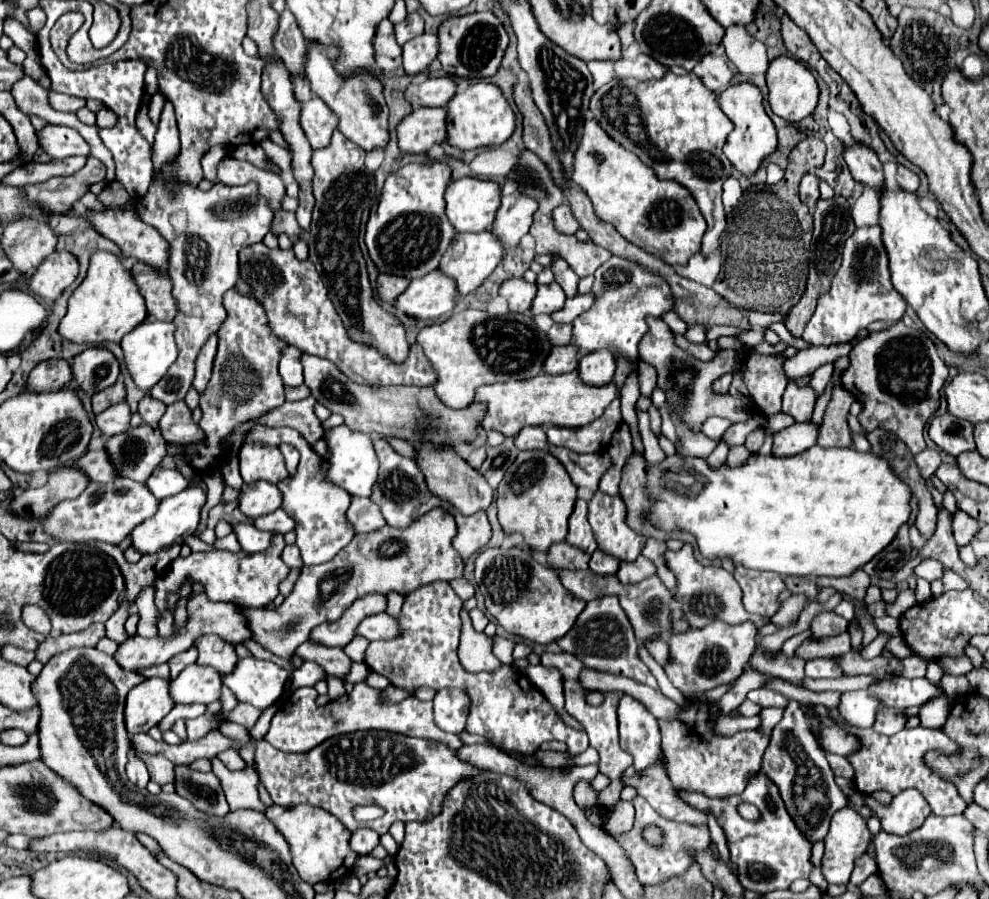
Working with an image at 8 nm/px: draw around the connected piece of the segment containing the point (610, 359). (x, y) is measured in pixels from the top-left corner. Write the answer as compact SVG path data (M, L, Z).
M606 348L592 350L592 354L586 354L578 366L580 378L590 386L608 384L614 376L614 370L616 370L616 360Z

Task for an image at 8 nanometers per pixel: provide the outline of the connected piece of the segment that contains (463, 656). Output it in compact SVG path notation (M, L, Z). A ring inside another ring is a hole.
M460 610L462 618L462 636L460 636L460 648L458 648L458 658L460 664L468 672L482 672L482 670L494 670L500 666L500 660L492 654L494 638L480 634L472 628L468 610Z

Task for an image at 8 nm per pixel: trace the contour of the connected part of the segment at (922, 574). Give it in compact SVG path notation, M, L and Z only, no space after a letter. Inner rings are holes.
M928 558L928 560L922 560L922 562L914 568L914 574L916 574L918 578L926 578L928 582L934 582L934 580L942 578L942 574L944 574L944 566L940 564L940 560Z

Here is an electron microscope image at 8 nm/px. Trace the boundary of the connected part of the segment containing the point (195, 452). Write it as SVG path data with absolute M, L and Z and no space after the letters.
M230 288L224 294L224 308L228 312L228 318L218 334L220 344L212 380L204 396L200 396L200 408L204 412L200 426L206 432L206 438L198 444L180 446L184 460L200 472L224 462L226 456L224 448L220 448L220 442L234 430L234 426L252 418L260 418L260 414L284 402L284 384L278 374L278 362L282 350L286 348L286 342L270 332L262 304L256 298L242 296L240 292L236 292L236 288Z

